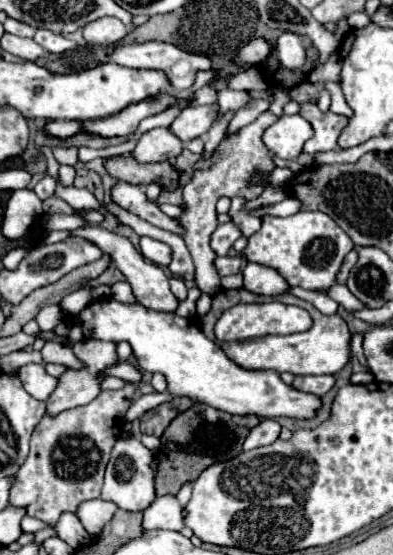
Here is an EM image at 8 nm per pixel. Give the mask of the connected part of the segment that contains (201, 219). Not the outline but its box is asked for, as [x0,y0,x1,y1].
[175,110,279,296]

